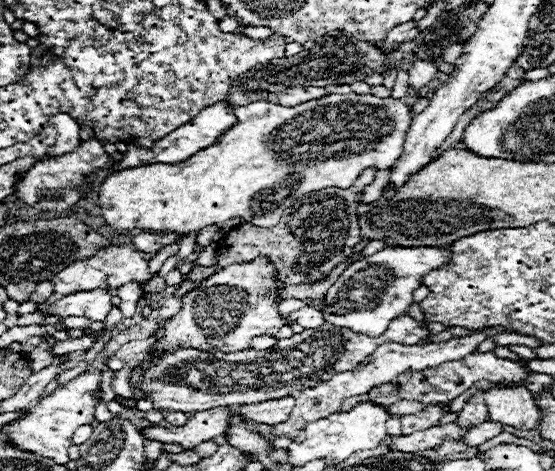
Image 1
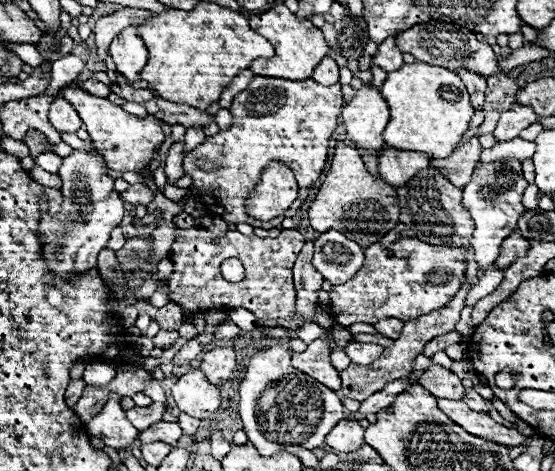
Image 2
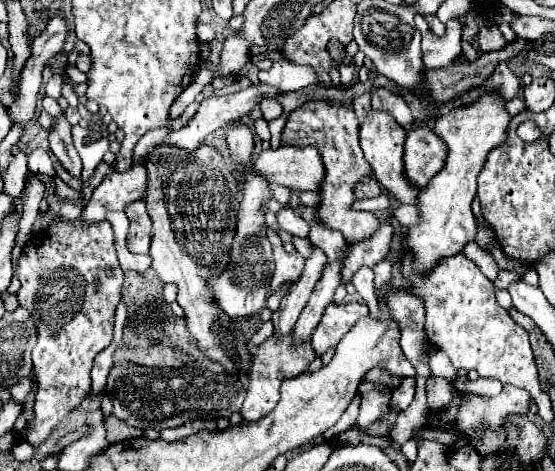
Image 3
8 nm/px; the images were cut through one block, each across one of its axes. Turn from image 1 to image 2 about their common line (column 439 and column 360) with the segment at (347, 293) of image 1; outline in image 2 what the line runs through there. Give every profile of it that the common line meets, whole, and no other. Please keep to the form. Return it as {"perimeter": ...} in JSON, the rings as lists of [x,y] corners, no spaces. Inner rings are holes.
{"perimeter":[[[328,230],[314,242],[312,264],[330,284],[346,284],[364,266],[364,250],[344,234]]]}

